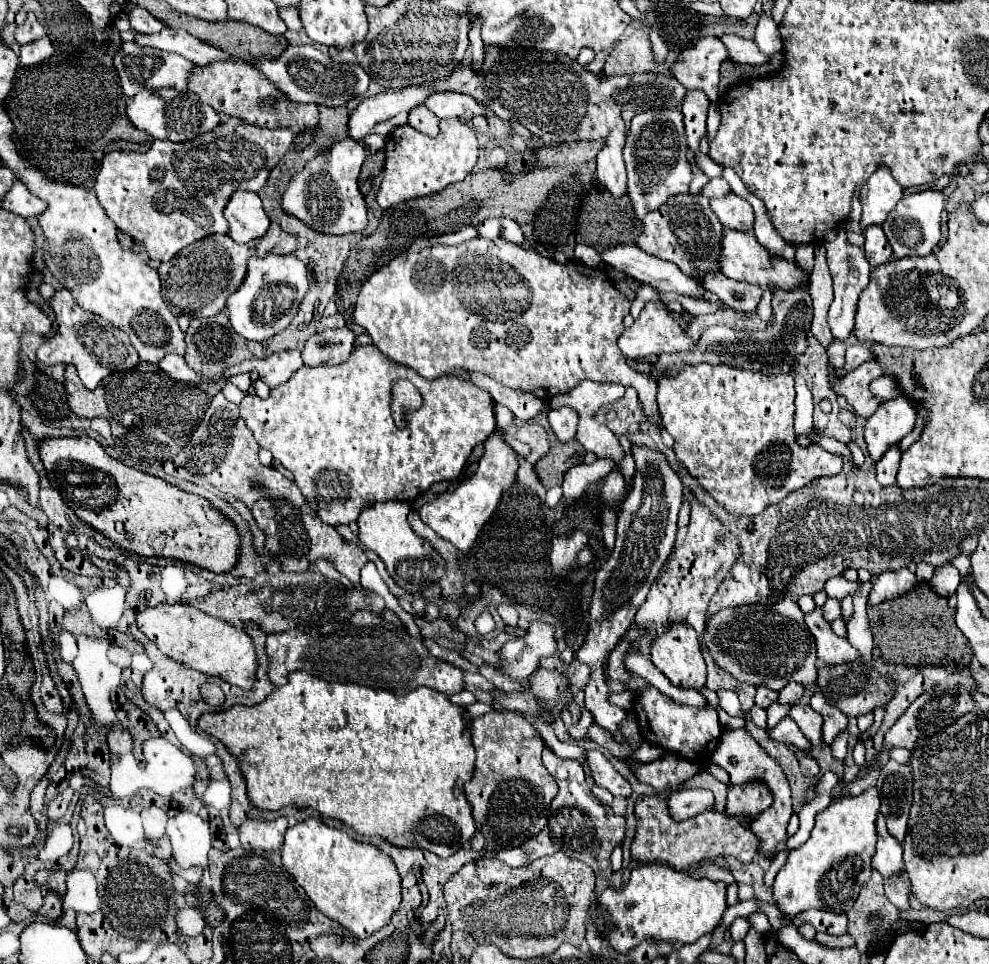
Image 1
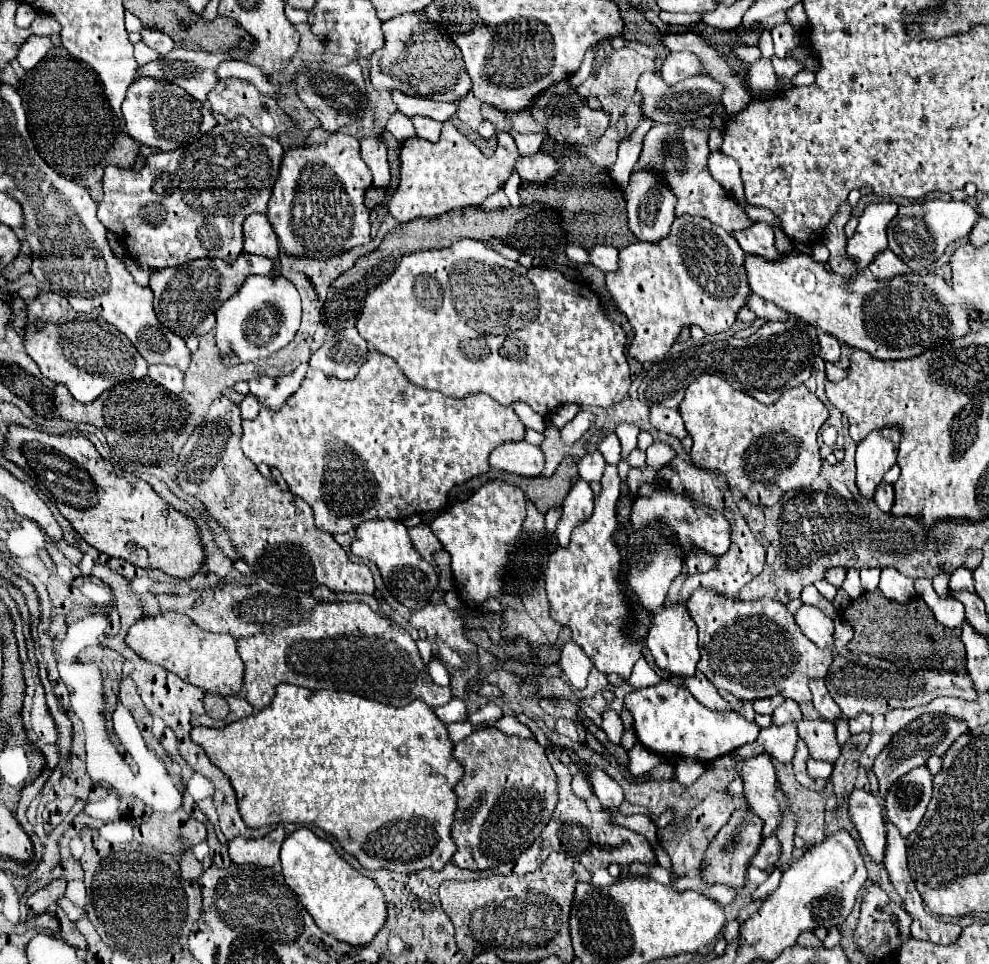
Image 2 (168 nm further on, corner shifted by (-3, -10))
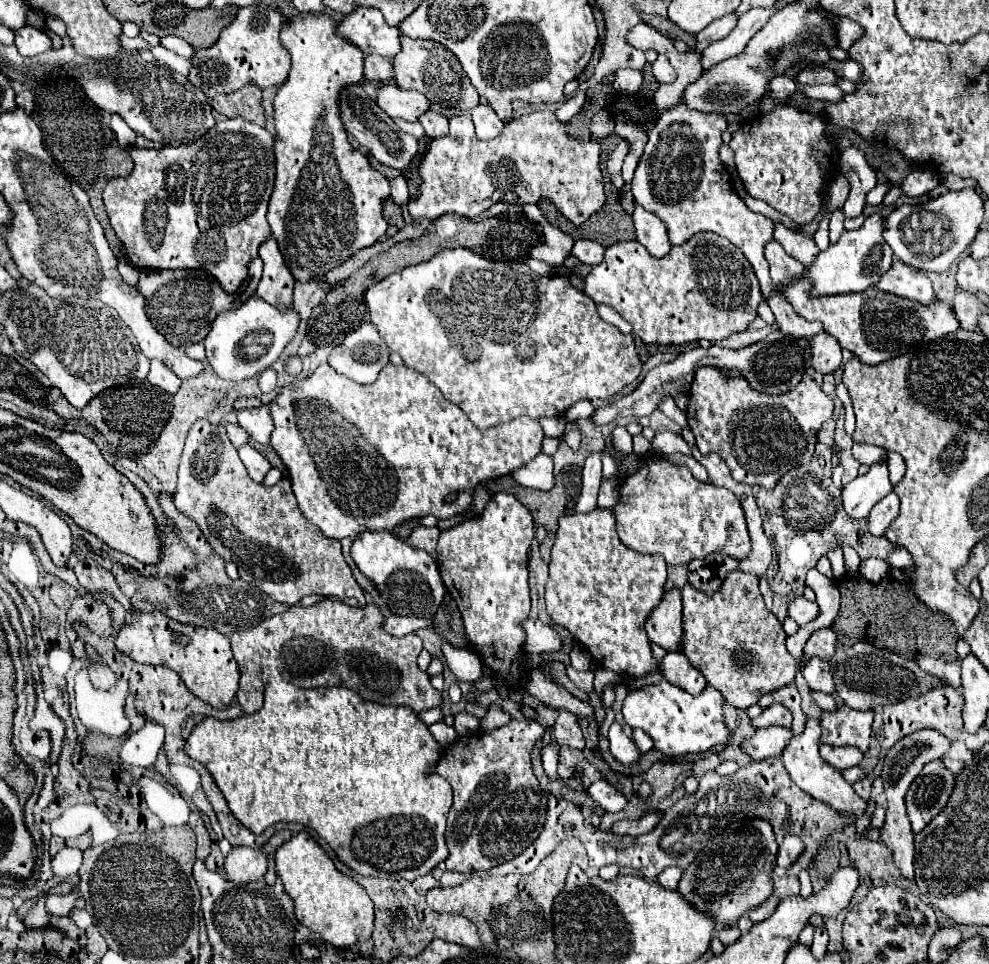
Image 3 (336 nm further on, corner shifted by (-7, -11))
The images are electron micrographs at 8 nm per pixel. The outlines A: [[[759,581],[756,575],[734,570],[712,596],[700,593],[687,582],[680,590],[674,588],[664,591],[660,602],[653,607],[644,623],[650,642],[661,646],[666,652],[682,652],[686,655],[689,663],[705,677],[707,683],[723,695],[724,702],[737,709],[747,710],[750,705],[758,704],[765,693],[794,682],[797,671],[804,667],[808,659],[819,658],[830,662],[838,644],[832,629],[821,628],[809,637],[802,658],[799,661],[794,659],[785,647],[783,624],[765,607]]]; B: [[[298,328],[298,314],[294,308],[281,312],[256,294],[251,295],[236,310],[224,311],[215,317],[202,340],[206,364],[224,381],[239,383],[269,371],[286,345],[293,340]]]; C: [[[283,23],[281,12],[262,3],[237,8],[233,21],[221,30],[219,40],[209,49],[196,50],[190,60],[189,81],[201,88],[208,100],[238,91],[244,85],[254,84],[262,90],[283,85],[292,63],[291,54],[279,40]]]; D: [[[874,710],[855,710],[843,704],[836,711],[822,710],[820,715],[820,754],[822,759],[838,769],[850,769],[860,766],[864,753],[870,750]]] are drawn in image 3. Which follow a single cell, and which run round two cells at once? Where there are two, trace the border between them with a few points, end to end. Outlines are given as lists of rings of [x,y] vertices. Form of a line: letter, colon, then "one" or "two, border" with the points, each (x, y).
A: two, border (680, 589), (682, 614), (681, 651)
B: one
C: one
D: two, border (821, 744), (848, 744), (856, 746), (863, 754)

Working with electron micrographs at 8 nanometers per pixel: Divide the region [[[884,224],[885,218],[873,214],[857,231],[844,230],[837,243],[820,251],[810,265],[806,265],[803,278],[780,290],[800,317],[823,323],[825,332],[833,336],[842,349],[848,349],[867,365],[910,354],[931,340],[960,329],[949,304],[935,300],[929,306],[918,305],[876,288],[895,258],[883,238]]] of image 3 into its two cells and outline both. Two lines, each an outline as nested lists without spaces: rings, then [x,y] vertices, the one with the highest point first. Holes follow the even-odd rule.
[[[879,214],[869,215],[860,229],[844,230],[837,243],[816,254],[810,265],[806,265],[805,276],[811,284],[810,294],[821,298],[862,293],[869,287],[876,287],[895,258],[893,250],[883,238],[884,224],[885,218]]]
[[[804,275],[803,278],[781,288],[780,292],[800,317],[807,321],[823,323],[825,332],[833,336],[842,349],[848,349],[861,363],[867,365],[877,365],[882,361],[910,354],[931,340],[960,329],[952,306],[938,300],[929,306],[918,305],[904,297],[880,291],[876,287],[869,287],[862,293],[821,298],[814,298],[810,290],[811,284]]]

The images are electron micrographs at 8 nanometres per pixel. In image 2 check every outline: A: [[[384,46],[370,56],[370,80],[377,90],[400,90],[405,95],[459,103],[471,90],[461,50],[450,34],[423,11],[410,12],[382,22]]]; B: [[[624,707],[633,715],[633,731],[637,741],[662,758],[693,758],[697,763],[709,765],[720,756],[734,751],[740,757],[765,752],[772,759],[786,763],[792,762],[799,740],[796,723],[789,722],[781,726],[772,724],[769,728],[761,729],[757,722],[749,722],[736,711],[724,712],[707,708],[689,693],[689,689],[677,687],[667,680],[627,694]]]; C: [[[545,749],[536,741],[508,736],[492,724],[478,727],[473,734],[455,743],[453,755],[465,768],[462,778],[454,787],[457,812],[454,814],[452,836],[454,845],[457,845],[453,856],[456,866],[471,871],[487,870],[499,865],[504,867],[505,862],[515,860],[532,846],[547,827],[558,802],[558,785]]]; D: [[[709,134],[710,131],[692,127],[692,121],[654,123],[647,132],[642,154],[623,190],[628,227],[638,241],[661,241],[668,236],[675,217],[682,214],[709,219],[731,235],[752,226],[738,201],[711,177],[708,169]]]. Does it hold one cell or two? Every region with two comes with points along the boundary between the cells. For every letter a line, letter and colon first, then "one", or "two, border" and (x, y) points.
A: one
B: two, border (762, 729), (754, 741), (741, 745), (736, 751)
C: one
D: two, border (634, 171), (652, 168), (665, 178), (676, 197), (676, 215)

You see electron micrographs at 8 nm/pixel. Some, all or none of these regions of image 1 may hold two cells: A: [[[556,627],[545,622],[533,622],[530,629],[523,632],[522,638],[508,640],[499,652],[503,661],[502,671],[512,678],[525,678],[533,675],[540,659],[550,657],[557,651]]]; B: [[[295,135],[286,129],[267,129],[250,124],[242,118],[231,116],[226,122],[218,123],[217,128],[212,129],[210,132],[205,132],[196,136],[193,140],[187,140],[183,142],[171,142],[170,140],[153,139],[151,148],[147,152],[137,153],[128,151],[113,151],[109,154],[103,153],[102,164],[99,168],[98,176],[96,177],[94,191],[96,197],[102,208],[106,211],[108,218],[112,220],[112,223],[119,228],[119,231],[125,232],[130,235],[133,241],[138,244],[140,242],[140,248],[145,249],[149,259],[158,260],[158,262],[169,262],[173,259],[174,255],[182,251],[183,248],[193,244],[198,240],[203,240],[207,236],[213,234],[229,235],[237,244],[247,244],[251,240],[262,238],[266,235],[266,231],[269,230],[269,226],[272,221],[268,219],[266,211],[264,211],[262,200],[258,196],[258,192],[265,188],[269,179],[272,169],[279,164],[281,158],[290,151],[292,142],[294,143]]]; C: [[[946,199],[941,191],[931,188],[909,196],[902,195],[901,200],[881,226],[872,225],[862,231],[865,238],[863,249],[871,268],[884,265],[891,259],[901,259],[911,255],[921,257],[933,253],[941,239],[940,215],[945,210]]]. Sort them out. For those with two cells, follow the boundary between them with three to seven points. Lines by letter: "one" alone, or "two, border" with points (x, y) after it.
A: one
B: two, border (256, 193), (254, 191), (237, 190), (229, 198), (223, 210), (229, 234)
C: two, border (881, 226), (891, 247), (892, 258)

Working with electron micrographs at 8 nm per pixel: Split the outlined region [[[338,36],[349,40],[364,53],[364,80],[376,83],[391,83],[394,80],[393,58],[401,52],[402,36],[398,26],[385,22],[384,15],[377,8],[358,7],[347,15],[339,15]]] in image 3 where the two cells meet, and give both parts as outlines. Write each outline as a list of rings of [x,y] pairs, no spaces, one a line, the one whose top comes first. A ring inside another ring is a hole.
[[[358,7],[347,15],[339,15],[337,33],[364,55],[373,54],[393,60],[401,52],[401,30],[386,23],[377,8]]]
[[[364,55],[364,80],[376,83],[391,83],[394,80],[392,59],[378,55]]]

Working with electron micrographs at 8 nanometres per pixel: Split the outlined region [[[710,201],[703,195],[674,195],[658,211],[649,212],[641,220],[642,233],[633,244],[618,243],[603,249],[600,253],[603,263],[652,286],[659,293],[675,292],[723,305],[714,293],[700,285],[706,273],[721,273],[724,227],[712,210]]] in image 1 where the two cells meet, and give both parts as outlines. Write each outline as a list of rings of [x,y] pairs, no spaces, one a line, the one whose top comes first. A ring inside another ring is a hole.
[[[680,193],[641,220],[642,233],[633,242],[647,254],[676,264],[683,274],[702,283],[706,273],[721,273],[720,256],[724,227],[710,205],[711,199],[703,195]]]
[[[618,243],[611,245],[611,247],[603,249],[600,256],[604,264],[609,264],[612,268],[622,270],[626,275],[633,276],[635,280],[643,282],[646,285],[648,284],[648,286],[652,286],[659,293],[675,292],[679,295],[688,295],[703,299],[707,303],[717,303],[719,306],[723,305],[723,302],[719,300],[714,293],[703,289],[702,285],[695,283],[695,280],[690,279],[689,276],[683,274],[676,264],[647,254],[633,244]]]

